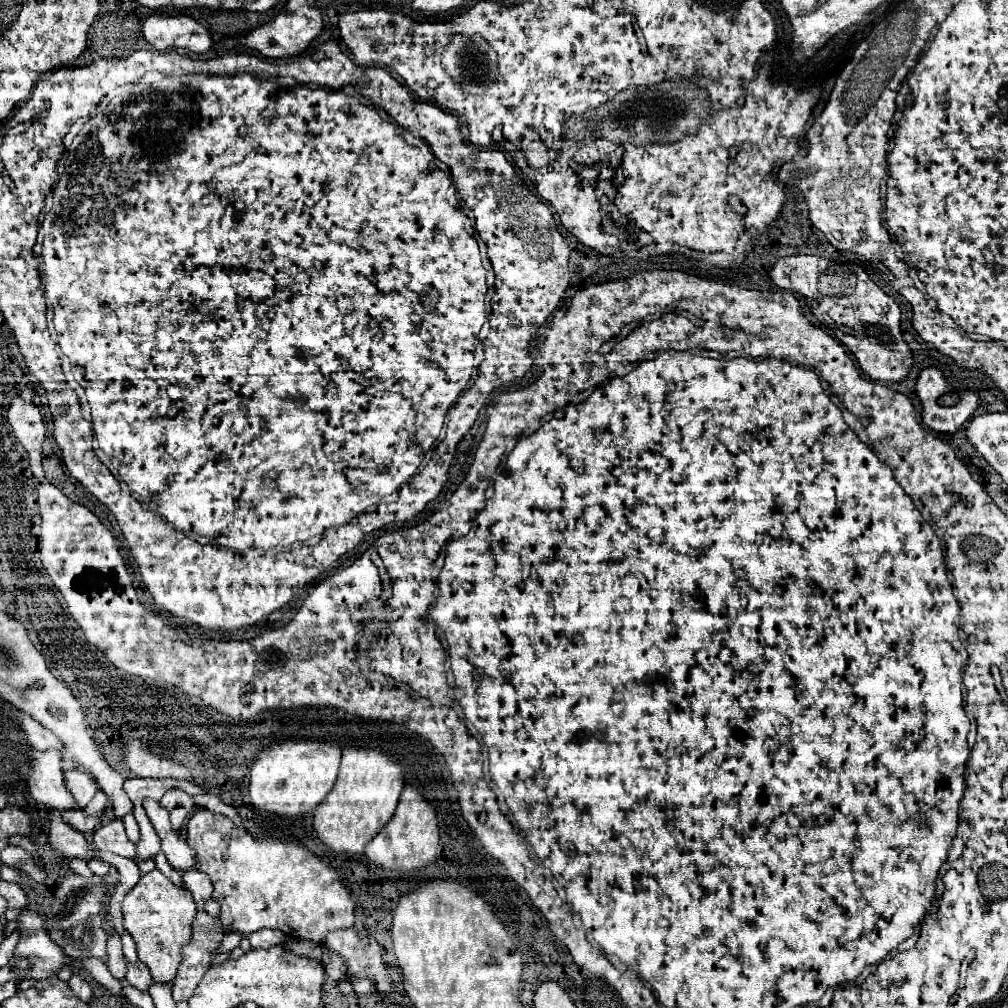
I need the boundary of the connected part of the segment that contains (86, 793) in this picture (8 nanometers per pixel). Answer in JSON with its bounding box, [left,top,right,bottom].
[65,770,99,810]

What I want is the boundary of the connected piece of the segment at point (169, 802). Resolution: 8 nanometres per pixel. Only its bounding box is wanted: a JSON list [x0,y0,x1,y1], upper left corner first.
[161,790,197,832]

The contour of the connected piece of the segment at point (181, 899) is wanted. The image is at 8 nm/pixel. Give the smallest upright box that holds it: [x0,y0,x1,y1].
[123,870,197,984]

